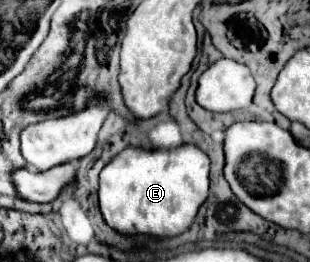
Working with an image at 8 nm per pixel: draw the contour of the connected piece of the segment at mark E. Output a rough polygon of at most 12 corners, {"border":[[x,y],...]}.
{"border":[[196,145],[124,149],[100,173],[122,235],[176,237],[208,197]]}

